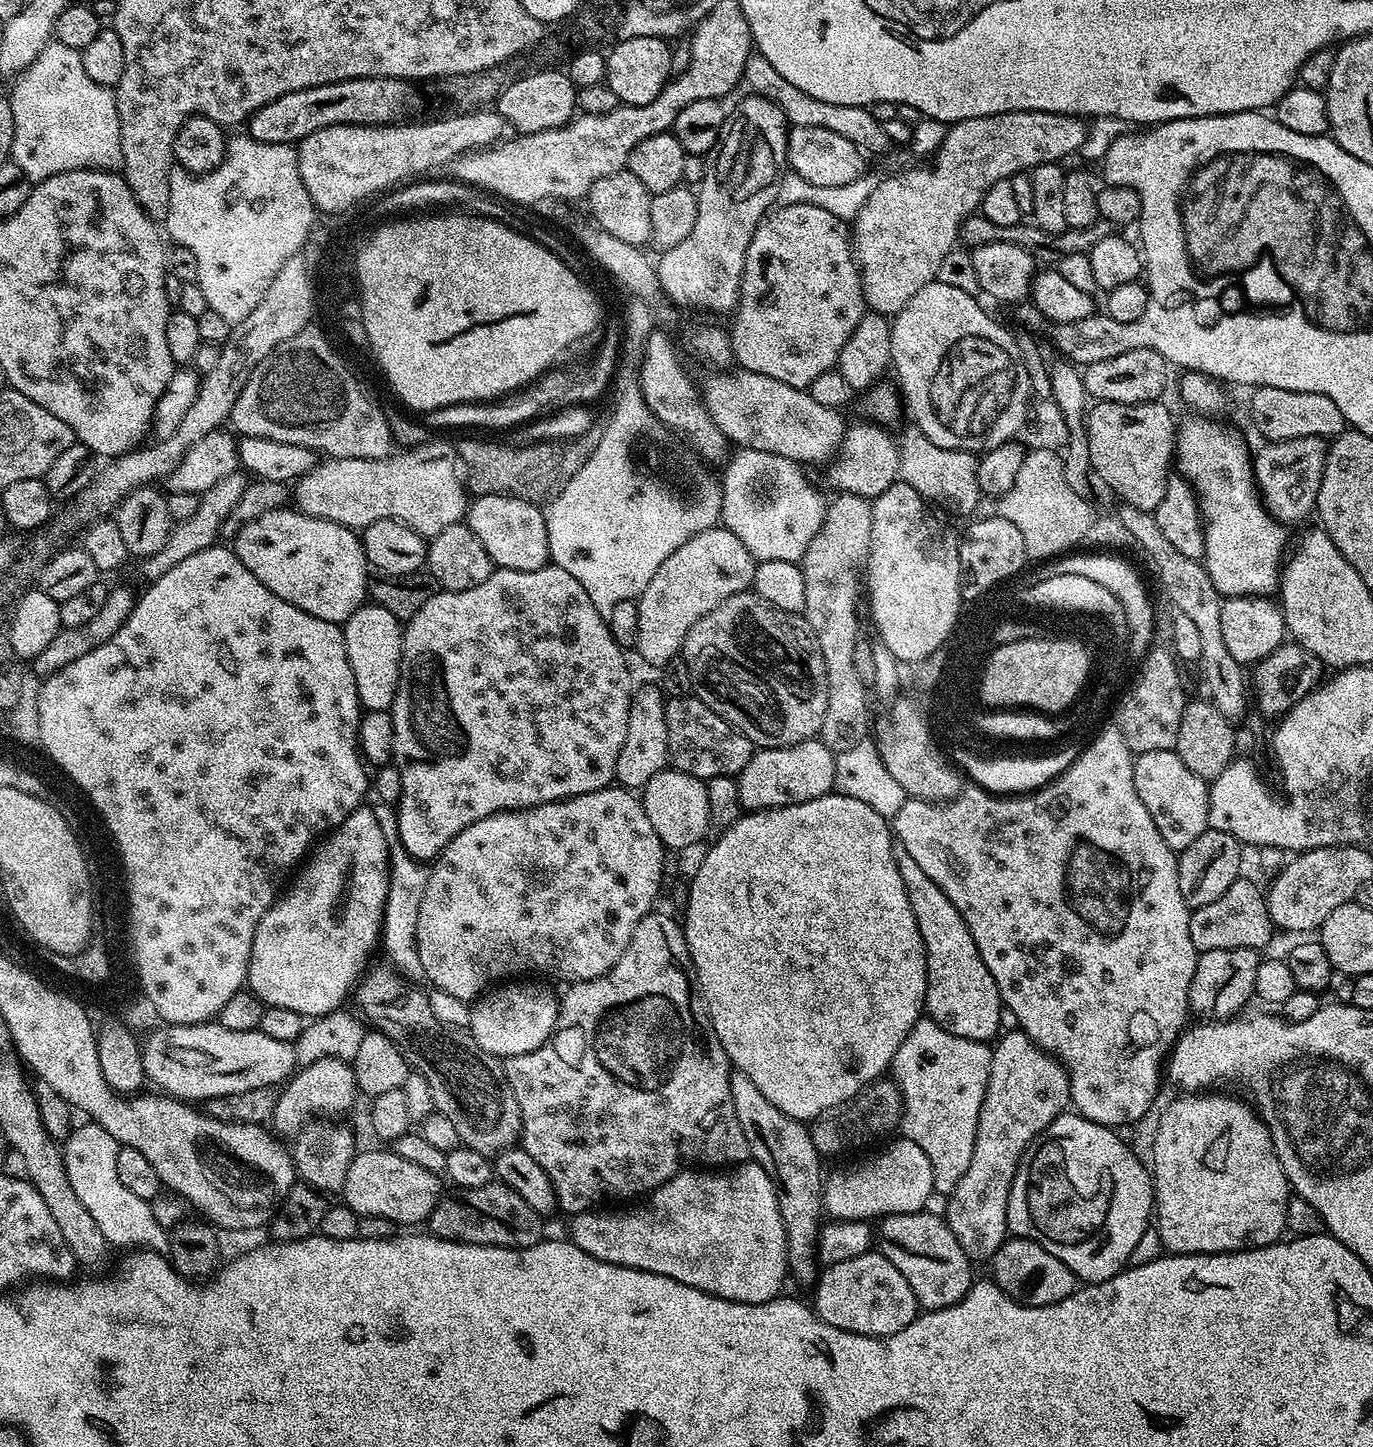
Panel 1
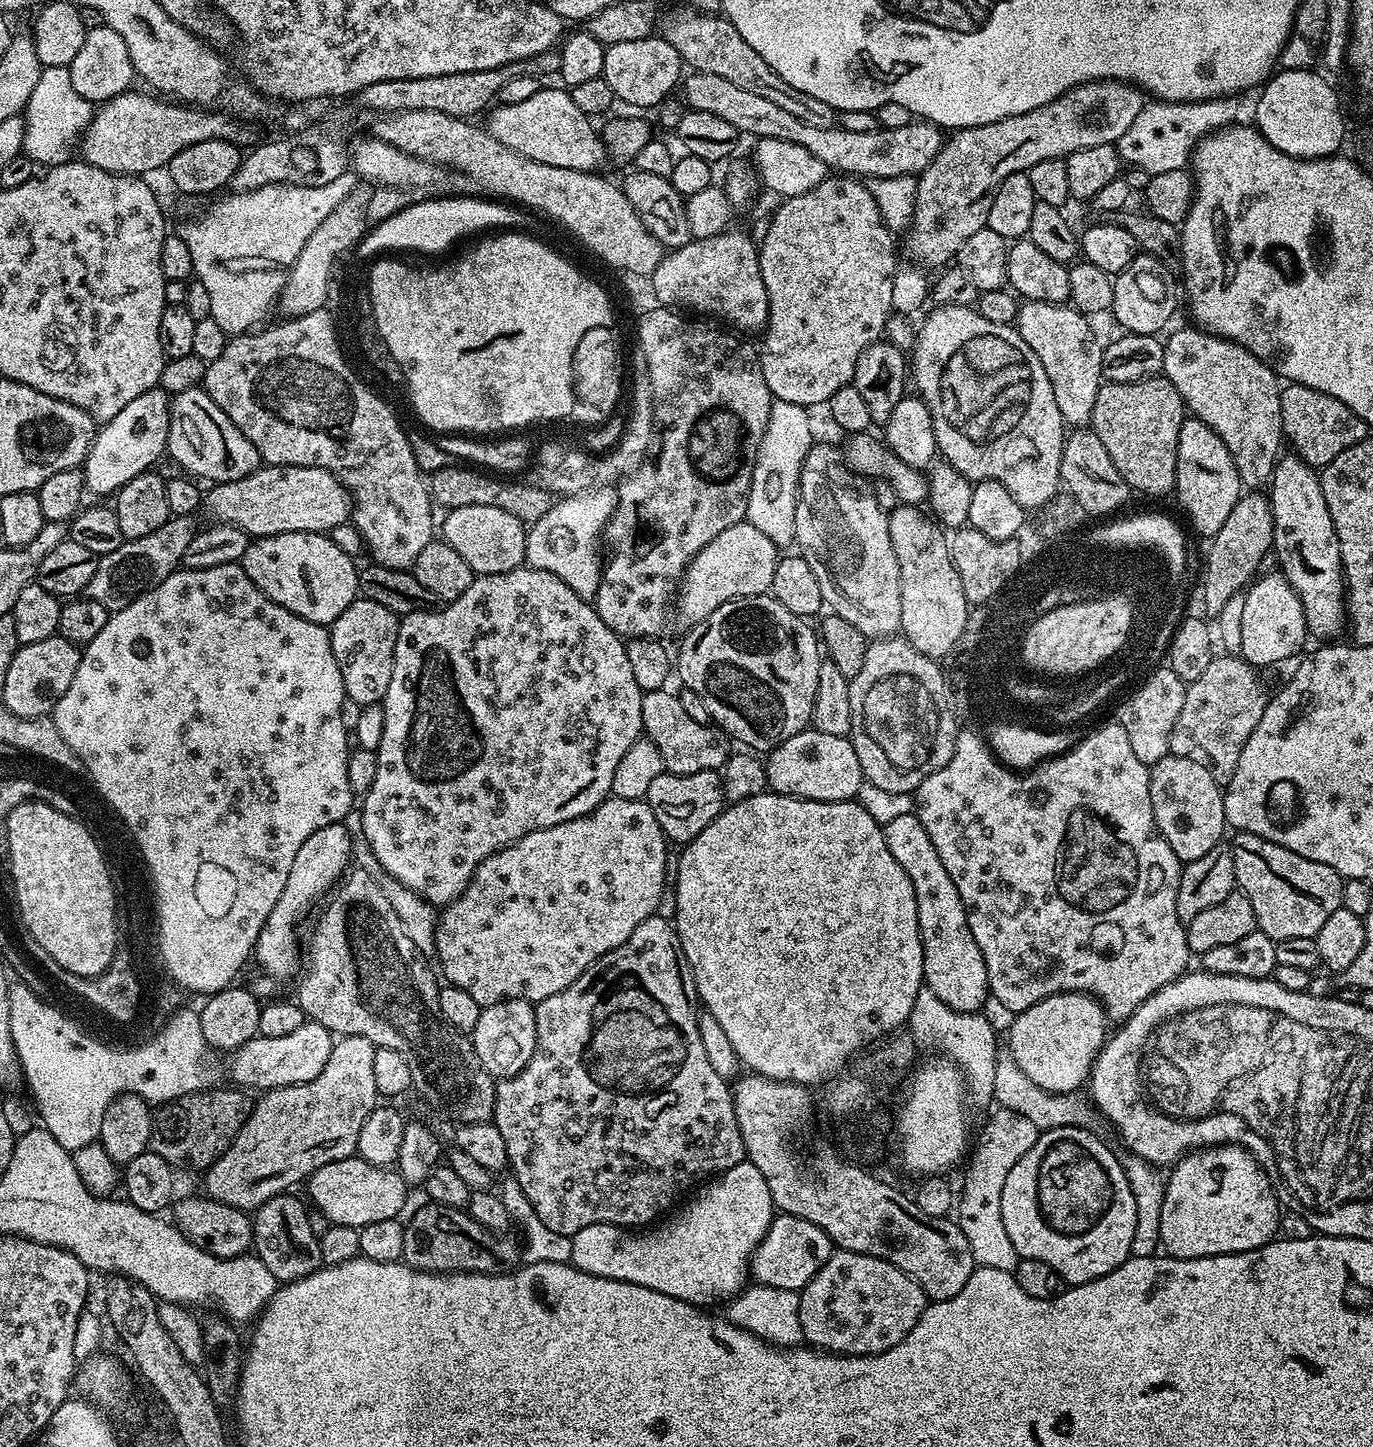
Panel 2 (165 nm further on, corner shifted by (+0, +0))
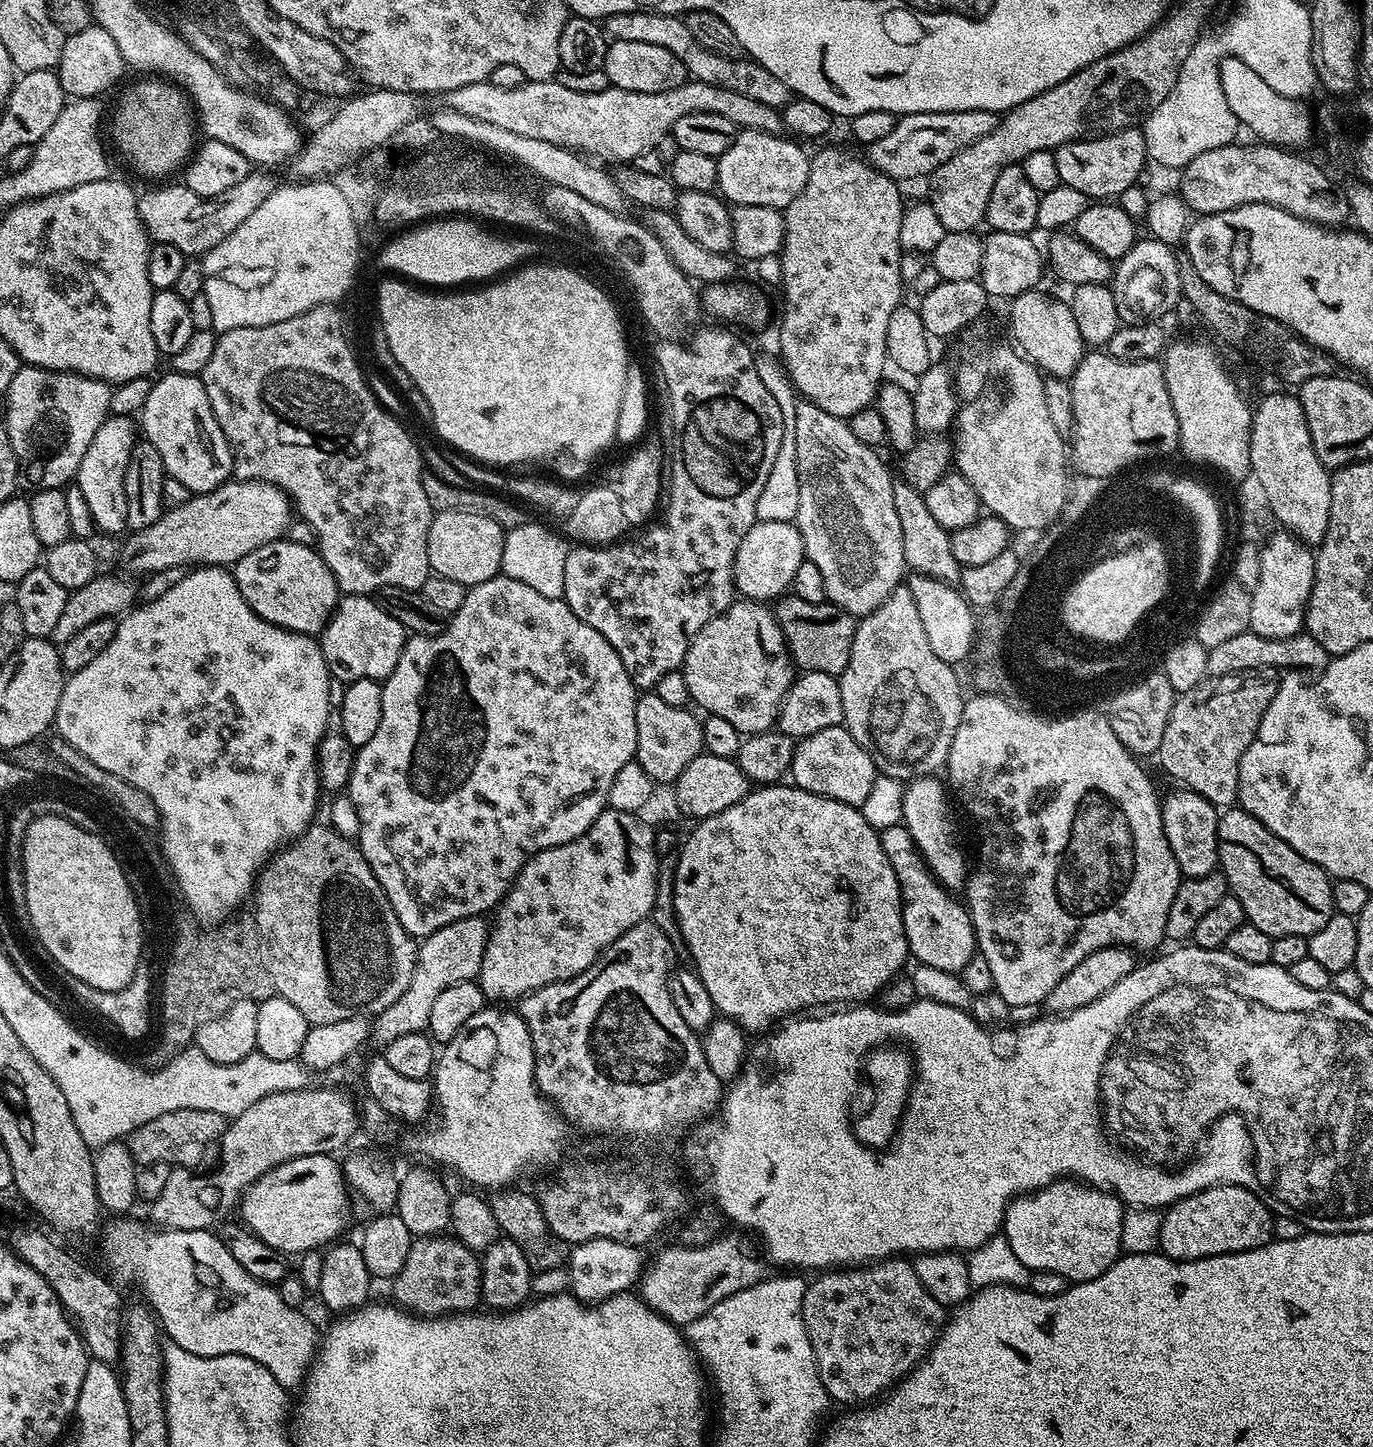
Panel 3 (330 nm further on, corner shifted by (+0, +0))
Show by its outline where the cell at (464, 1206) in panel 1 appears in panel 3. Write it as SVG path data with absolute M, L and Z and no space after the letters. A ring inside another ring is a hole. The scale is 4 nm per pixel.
M455 1235L422 1236L413 1239L406 1266L390 1287L395 1303L418 1316L451 1316L473 1311L481 1303L480 1256L471 1252Z

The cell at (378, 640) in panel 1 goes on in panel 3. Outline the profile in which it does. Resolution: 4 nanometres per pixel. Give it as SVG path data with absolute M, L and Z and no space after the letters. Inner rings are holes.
M344 594L337 599L336 606L332 609L332 618L328 621L323 632L319 633L318 639L322 658L326 658L328 674L333 681L351 682L370 678L383 682L392 673L394 666L398 666L398 658L404 649L406 629L402 626L402 622L398 622L398 618L390 618L390 614L386 614L386 610L382 610L382 606L376 603L372 596Z

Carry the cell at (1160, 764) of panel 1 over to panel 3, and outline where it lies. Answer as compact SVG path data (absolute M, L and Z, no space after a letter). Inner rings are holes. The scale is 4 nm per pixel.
M1180 786L1167 797L1163 797L1160 805L1162 826L1166 834L1166 842L1170 842L1170 850L1178 862L1178 870L1184 878L1202 878L1206 874L1217 871L1220 859L1216 843L1218 842L1218 810L1202 794L1191 792L1189 788Z

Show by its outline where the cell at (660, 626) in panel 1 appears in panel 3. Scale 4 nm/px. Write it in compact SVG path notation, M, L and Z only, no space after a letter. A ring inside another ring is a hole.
M757 520L742 538L734 558L732 579L736 581L737 593L745 600L775 601L791 589L794 574L805 558L802 534L793 521Z

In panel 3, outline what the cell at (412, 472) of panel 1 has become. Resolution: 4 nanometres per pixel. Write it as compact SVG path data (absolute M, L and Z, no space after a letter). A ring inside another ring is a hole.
M229 479L227 484L220 484L214 490L194 494L185 504L161 512L158 522L145 528L135 529L132 537L124 544L120 552L120 564L125 573L154 573L170 567L191 569L193 566L235 566L239 560L246 558L258 546L281 539L288 523L294 519L294 505L288 495L278 486L261 480Z

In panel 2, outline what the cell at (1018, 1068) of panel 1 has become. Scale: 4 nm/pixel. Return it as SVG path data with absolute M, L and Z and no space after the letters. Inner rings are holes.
M1059 992L1050 998L1042 998L1042 1002L1034 1002L1034 1006L1023 1008L1011 1018L1013 1020L1008 1028L1006 1051L1014 1058L1018 1070L1030 1078L1030 1082L1050 1094L1075 1092L1085 1087L1092 1073L1092 1063L1096 1061L1110 1032L1110 1028L1107 1028L1110 1024L1108 1014L1101 1001L1086 992Z

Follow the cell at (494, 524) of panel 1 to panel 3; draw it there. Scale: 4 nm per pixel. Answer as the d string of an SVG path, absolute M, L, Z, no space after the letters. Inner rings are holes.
M462 510L435 513L426 538L426 554L430 554L433 573L462 582L465 586L481 584L501 575L505 531L498 522L494 522L494 518L486 518L482 514L462 514Z

